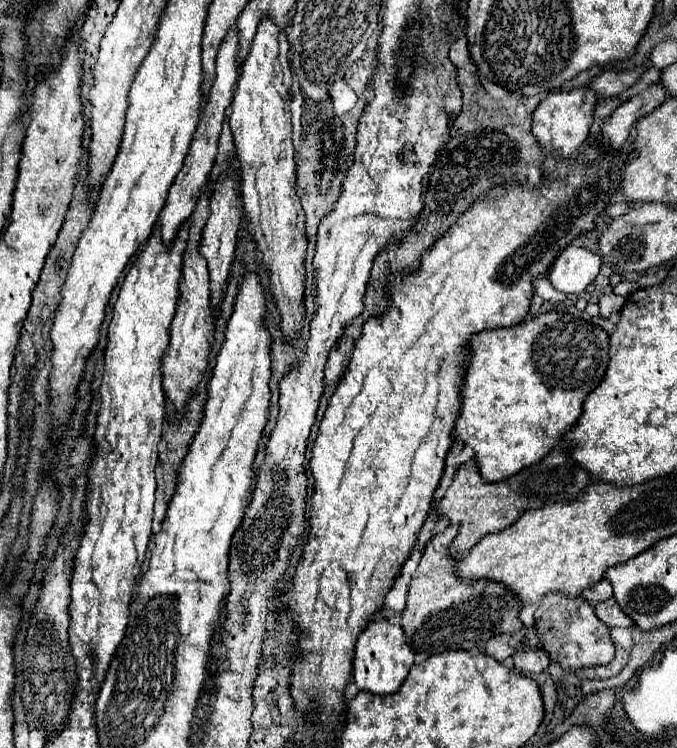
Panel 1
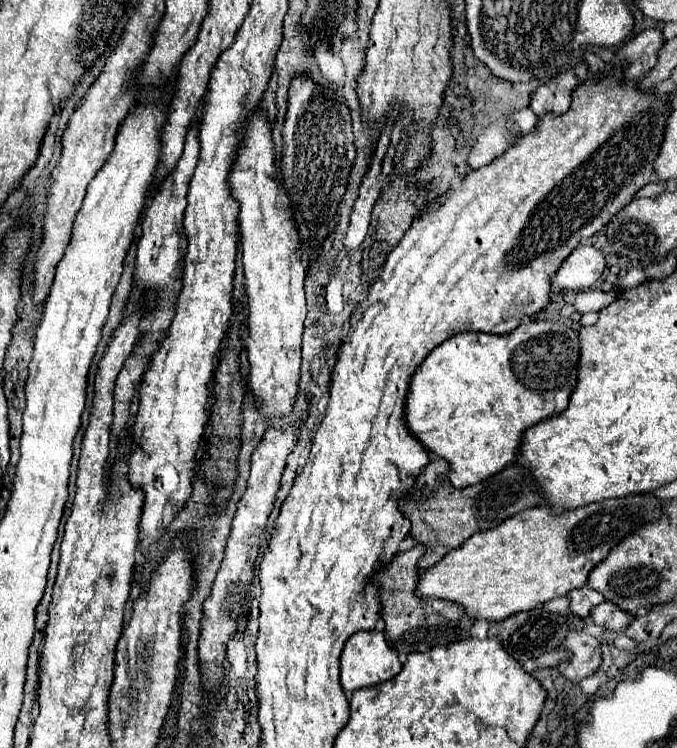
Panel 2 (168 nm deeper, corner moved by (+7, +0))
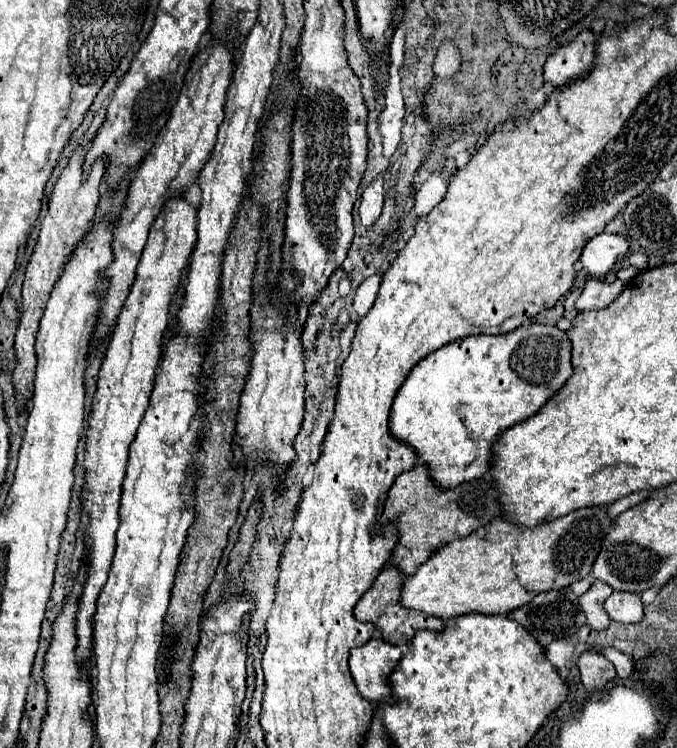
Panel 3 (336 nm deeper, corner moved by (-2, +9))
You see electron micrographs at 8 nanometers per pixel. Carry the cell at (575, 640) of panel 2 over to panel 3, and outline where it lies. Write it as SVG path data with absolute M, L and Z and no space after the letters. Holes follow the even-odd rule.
M582 654L578 658L578 670L580 670L580 678L582 684L588 690L602 690L608 682L612 682L616 678L616 670L612 666L612 662L608 662L604 656L598 654Z

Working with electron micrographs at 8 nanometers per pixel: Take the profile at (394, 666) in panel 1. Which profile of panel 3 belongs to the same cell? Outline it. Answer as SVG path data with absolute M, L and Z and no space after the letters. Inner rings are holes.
M370 638L364 646L350 652L350 674L358 692L372 704L388 696L388 676L400 662L402 652L398 646L386 644L382 638Z

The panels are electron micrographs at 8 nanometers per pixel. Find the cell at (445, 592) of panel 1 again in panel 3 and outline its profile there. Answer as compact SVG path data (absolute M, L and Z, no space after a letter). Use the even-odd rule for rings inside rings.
M390 564L388 568L384 568L378 578L374 580L374 584L370 586L370 590L360 598L360 602L356 604L354 608L354 616L360 620L360 622L372 622L376 628L382 630L382 638L388 642L388 644L396 644L400 648L404 648L406 644L410 644L412 640L412 634L416 630L432 630L432 632L442 632L444 630L444 620L442 618L436 618L436 616L428 616L420 610L410 610L410 608L404 608L400 604L400 590L402 590L402 572Z

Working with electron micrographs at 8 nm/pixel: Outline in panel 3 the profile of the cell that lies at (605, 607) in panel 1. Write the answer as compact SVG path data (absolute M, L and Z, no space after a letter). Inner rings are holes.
M612 592L612 596L604 604L610 620L622 622L622 624L636 624L644 618L644 606L640 600L640 594L632 592Z

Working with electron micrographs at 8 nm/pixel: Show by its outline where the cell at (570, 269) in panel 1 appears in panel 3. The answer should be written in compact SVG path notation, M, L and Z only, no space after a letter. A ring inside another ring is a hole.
M598 234L594 236L582 250L582 256L578 260L580 268L586 270L590 276L606 276L618 258L622 260L628 252L628 242L620 234Z

